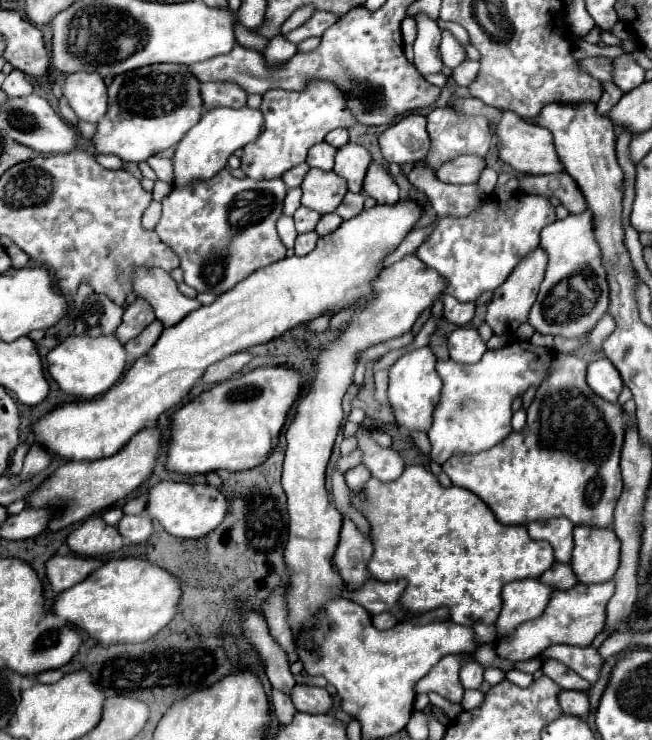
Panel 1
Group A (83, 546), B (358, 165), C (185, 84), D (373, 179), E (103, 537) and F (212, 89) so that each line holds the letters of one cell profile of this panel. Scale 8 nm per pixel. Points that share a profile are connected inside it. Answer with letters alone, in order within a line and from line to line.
A E
B
C
D
F

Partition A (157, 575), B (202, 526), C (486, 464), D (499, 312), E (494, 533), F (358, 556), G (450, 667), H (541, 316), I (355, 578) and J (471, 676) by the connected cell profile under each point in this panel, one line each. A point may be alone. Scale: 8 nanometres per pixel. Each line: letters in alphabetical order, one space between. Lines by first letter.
A
B
C
D
E
F I
G
H
J

